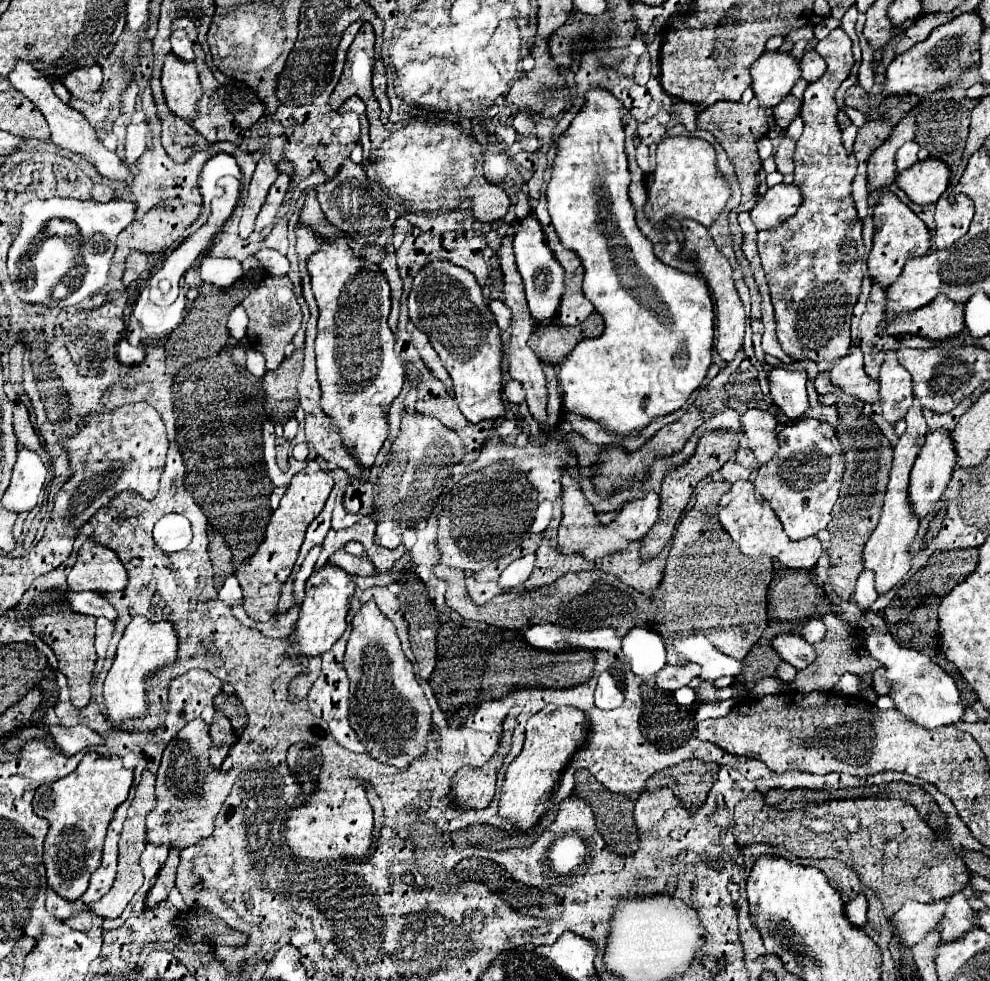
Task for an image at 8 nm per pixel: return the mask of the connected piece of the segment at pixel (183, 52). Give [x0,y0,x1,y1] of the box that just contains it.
[170,30,194,62]

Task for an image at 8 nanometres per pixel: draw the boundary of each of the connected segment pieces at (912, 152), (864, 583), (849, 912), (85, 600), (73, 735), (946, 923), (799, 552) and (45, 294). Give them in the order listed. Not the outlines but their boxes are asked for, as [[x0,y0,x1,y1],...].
[[896,142,920,172],[854,570,878,612],[844,894,868,928],[64,592,118,622],[52,724,104,756],[938,892,972,942],[718,482,822,570],[8,198,134,306]]

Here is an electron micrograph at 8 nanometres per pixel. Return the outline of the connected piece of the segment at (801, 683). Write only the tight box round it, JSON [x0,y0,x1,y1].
[751,614,880,698]

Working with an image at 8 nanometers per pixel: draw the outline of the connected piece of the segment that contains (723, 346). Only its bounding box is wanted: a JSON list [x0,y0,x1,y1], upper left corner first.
[682,220,744,362]

